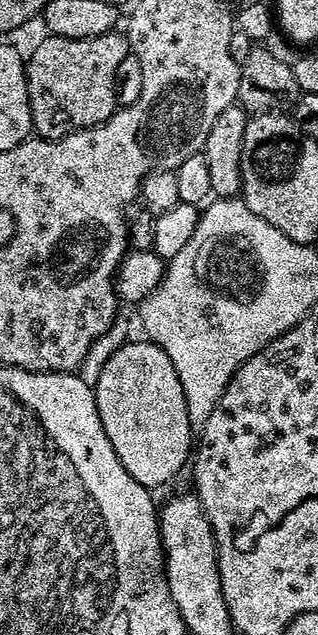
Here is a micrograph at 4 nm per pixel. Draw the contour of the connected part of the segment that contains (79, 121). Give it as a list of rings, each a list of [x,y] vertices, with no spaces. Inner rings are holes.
[[[119,31],[97,35],[93,39],[65,39],[48,35],[45,43],[41,43],[41,47],[37,47],[37,51],[33,51],[33,55],[25,61],[34,132],[40,137],[55,141],[58,137],[75,133],[79,129],[88,129],[108,121],[117,108],[115,80],[121,63],[128,55],[129,46],[126,36]]]

